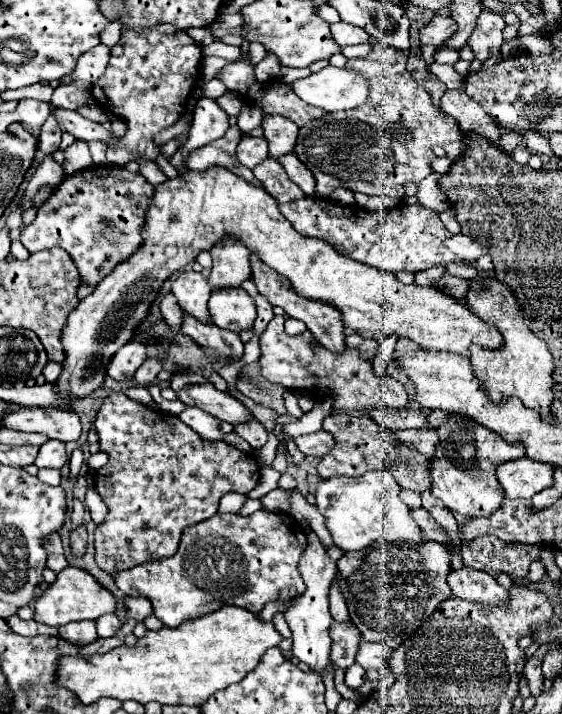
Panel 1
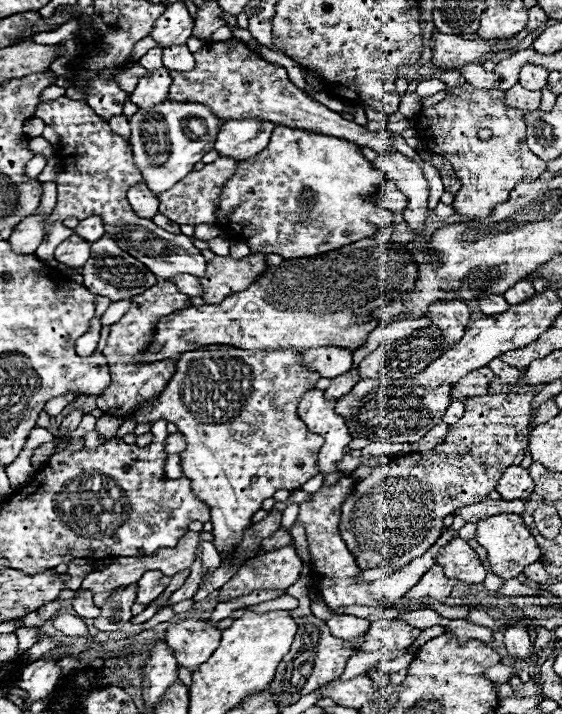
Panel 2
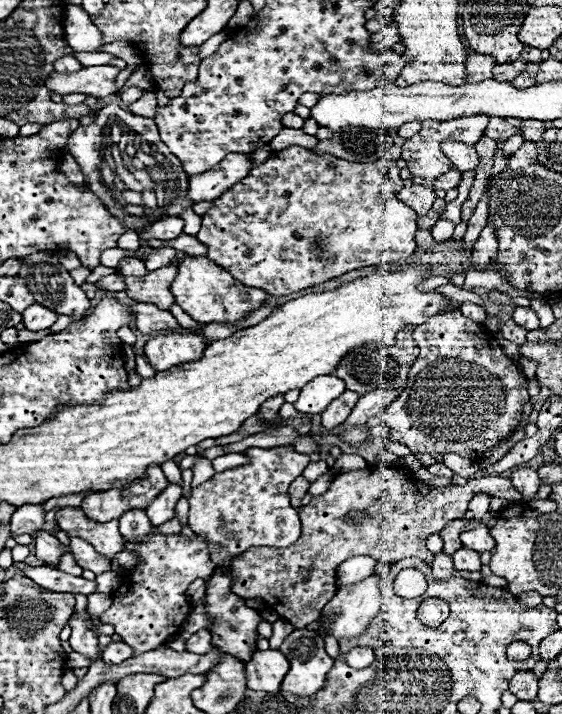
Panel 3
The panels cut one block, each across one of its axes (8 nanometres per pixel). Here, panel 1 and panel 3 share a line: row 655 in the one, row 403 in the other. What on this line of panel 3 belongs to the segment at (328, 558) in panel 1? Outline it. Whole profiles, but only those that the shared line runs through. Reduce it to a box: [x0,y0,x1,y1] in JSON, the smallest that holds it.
[294,376,346,414]

